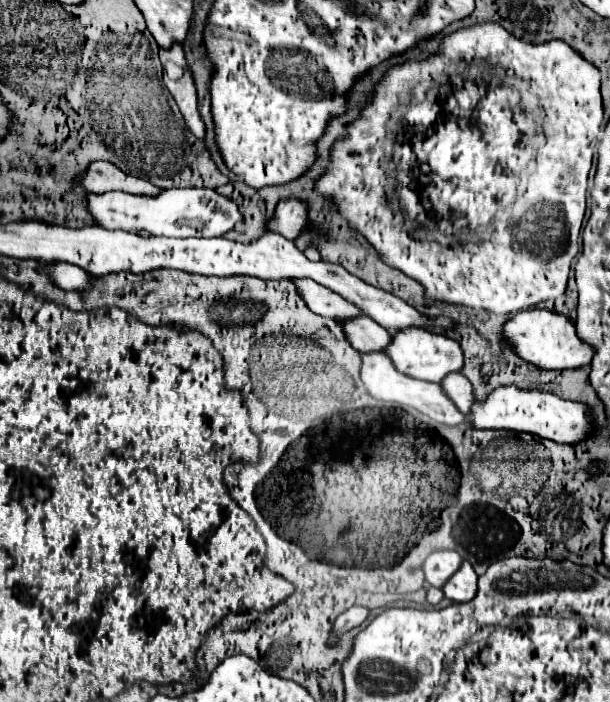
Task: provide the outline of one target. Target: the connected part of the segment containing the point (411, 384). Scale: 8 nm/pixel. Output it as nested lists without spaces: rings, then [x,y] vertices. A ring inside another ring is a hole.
[[[360,352],[360,378],[362,378],[362,384],[366,386],[368,394],[376,400],[384,400],[384,402],[398,402],[398,404],[406,404],[406,406],[412,406],[416,410],[420,410],[422,414],[430,416],[432,420],[436,422],[442,422],[442,424],[448,424],[448,426],[456,426],[464,420],[464,416],[456,410],[456,406],[452,404],[450,398],[446,398],[440,390],[438,384],[434,382],[424,382],[424,380],[416,380],[416,378],[410,378],[406,374],[400,374],[390,358],[382,352]]]

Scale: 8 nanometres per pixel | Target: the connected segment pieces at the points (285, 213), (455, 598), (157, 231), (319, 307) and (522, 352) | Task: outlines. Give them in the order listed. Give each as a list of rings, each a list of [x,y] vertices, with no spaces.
[[[280,200],[276,216],[268,224],[272,232],[282,234],[288,240],[294,240],[296,234],[306,226],[306,202],[302,200]]]
[[[468,560],[462,562],[460,570],[456,570],[456,574],[444,584],[444,594],[446,598],[450,598],[452,602],[468,602],[470,598],[476,596],[476,572],[472,568],[472,564]]]
[[[172,188],[162,190],[156,196],[126,194],[126,192],[88,194],[86,204],[96,226],[126,232],[146,230],[154,236],[170,236],[170,238],[222,236],[242,220],[242,214],[238,212],[238,206],[234,204],[232,198],[226,198],[216,190],[208,188]]]
[[[294,280],[296,290],[300,292],[302,300],[306,302],[306,306],[326,318],[356,318],[360,316],[360,310],[356,310],[356,306],[352,306],[348,300],[340,298],[338,294],[334,294],[332,290],[326,290],[324,286],[316,284],[314,280]]]
[[[530,310],[520,312],[504,324],[504,342],[512,348],[512,352],[524,362],[540,368],[540,370],[566,370],[580,368],[590,364],[592,348],[576,338],[574,324],[560,314],[548,310]]]

